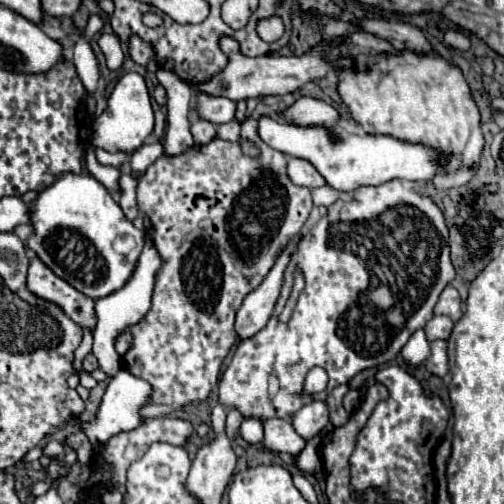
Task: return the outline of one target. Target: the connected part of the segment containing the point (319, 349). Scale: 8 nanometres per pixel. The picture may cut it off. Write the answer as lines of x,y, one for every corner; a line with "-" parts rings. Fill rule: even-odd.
399,179
387,181
387,183
377,185
377,187
361,187
361,189
357,189
351,201
335,201
333,205
329,205
329,207
327,207
327,215
321,217
321,219
311,227
311,231
301,237
301,241
299,241
299,245
297,245
297,251
295,251
295,255
291,255
291,261
289,261
289,265
287,265
287,269
285,269
285,279
283,279
281,295
279,295
279,299
277,299
277,305
275,305
275,311
273,311
269,323
267,323
255,337
251,337
251,339
247,339
247,341
241,341
241,343
239,343
239,347
237,347
237,351
235,351
235,355
233,355
233,359
231,359
231,363
229,363
229,367
227,367
227,371
223,373
223,377
221,377
221,381
219,381
219,403
221,403
225,409
237,407
237,409
243,413
243,417
257,417
257,419
261,419
261,421
265,421
267,417
279,417
279,419
291,421
291,417
293,417
303,405
307,405
307,403
313,401
313,399
305,399
305,397
301,395
305,375
307,375
313,367
323,367
323,369
327,371
327,375
329,375
329,385
327,385
327,389
325,389
323,393
319,393
319,397
325,399
337,385
347,383
347,381
349,381
353,375
357,375
359,371
369,369
369,367
377,367
377,365
383,365
383,363
391,361
393,357
399,355
399,351
403,349
403,345
407,343
407,339
409,339
417,329
425,327
425,323
433,317
433,307
435,307
435,303
437,303
437,299
439,299
439,295
441,295
441,291
443,291
453,279
455,279
455,269
453,269
453,263
451,263
451,259
449,259
449,229
447,229
447,225
445,225
445,217
443,217
441,209
439,209
427,195
421,195
421,193
417,193
417,191
413,191
413,189
409,189
409,187
405,187
-
297,267
303,269
305,289
303,289
301,295
299,295
297,307
295,307
295,311
293,311
289,323
281,323
281,321
279,321
279,315
281,315
281,311
283,311
283,307
285,307
285,301
287,301
287,297
289,297
289,283
293,283
293,271
295,271
-
271,371
277,373
279,383
281,383
281,387
279,387
279,391
277,391
275,397
269,397
269,391
267,391
267,377
269,377

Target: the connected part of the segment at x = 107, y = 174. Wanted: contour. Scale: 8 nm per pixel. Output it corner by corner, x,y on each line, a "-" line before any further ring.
89,147
85,161
87,161
89,173
91,173
97,181
101,181
109,191
117,191
117,193
121,191
121,187
119,187
121,171
119,171
117,167
111,167
111,165
101,165
101,163
97,163
97,159
95,159
95,155
93,155
93,147

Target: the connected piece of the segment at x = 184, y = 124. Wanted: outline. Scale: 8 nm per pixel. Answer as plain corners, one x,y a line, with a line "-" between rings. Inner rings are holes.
159,69
157,79
167,91
167,109
169,109
163,149
167,157
175,157
193,147
193,135
189,131
189,107
193,89
189,83
183,83
179,75
167,69

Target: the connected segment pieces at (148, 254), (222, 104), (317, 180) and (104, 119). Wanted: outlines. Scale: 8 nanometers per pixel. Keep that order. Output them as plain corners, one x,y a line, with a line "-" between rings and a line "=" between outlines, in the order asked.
145,245
139,261
137,261
137,267
131,275
131,279
119,289
119,291
113,291
111,295
105,295
103,299
95,299
95,315
97,315
97,325
95,325
95,331
93,331
93,337
95,337
95,343
93,343
93,355
97,357
99,361
99,367
109,375
113,377
119,369
121,369
121,357
117,355
115,351
115,341
117,337
137,325
143,315
147,315
147,311
151,309
151,297
153,297
153,285
155,285
155,273
159,271
161,267
161,257
157,253
157,249
153,245
=
197,93
197,115
219,125
235,119
235,103
225,97
211,97
205,93
=
297,157
289,159
287,173
289,173
289,179
295,185
303,185
303,187
309,187
309,189
323,187
327,183
323,179
323,175
319,175
319,171
311,163
307,163
307,159
297,159
=
127,73
121,77
121,81
115,85
107,109
95,119
95,133
93,133
93,145
109,151
109,153
135,153
143,141
151,135
155,123
155,115
151,109
149,91
145,85
145,79
139,73

